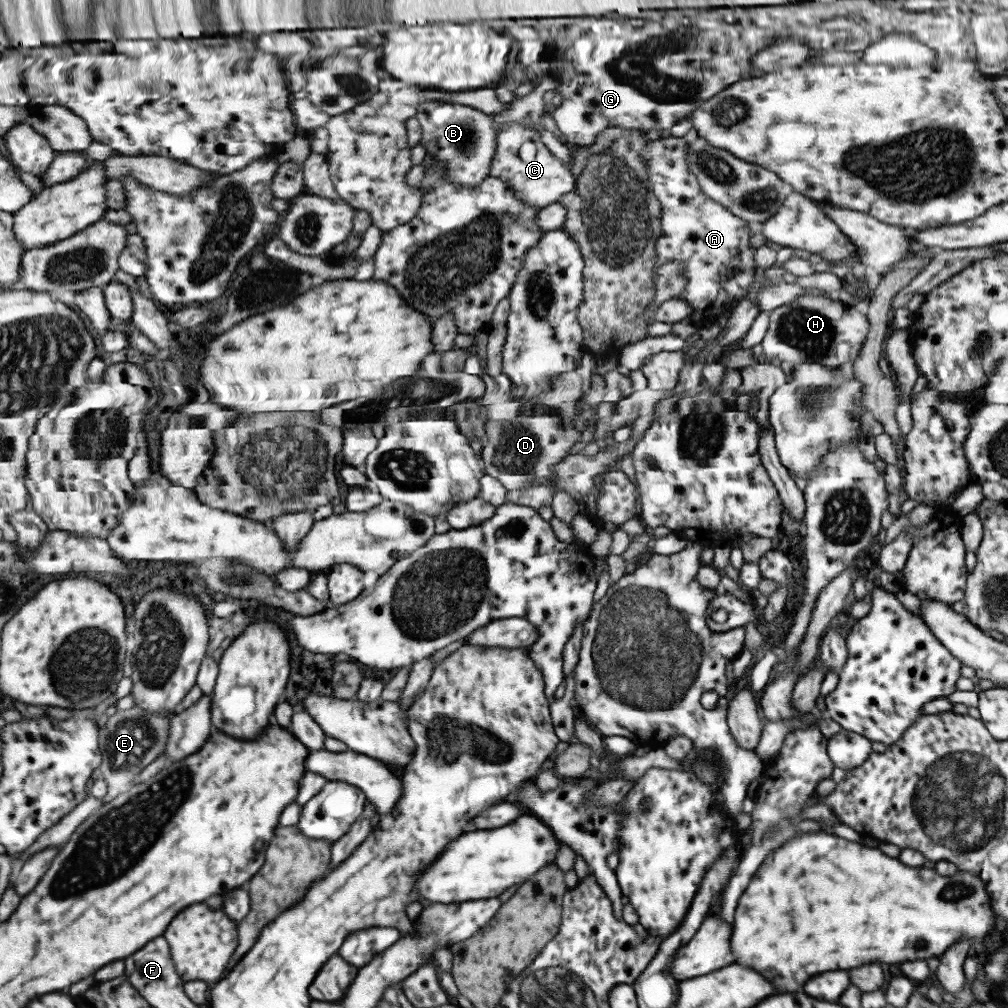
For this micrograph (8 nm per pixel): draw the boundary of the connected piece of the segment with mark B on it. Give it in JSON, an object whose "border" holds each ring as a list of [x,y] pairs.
{"border":[[[435,100],[419,103],[414,117],[421,129],[420,146],[425,148],[427,156],[432,158],[434,163],[445,162],[442,178],[446,181],[441,180],[441,183],[455,182],[463,186],[477,186],[489,175],[491,159],[496,149],[496,134],[498,133],[498,124],[491,115],[467,105]]]}

